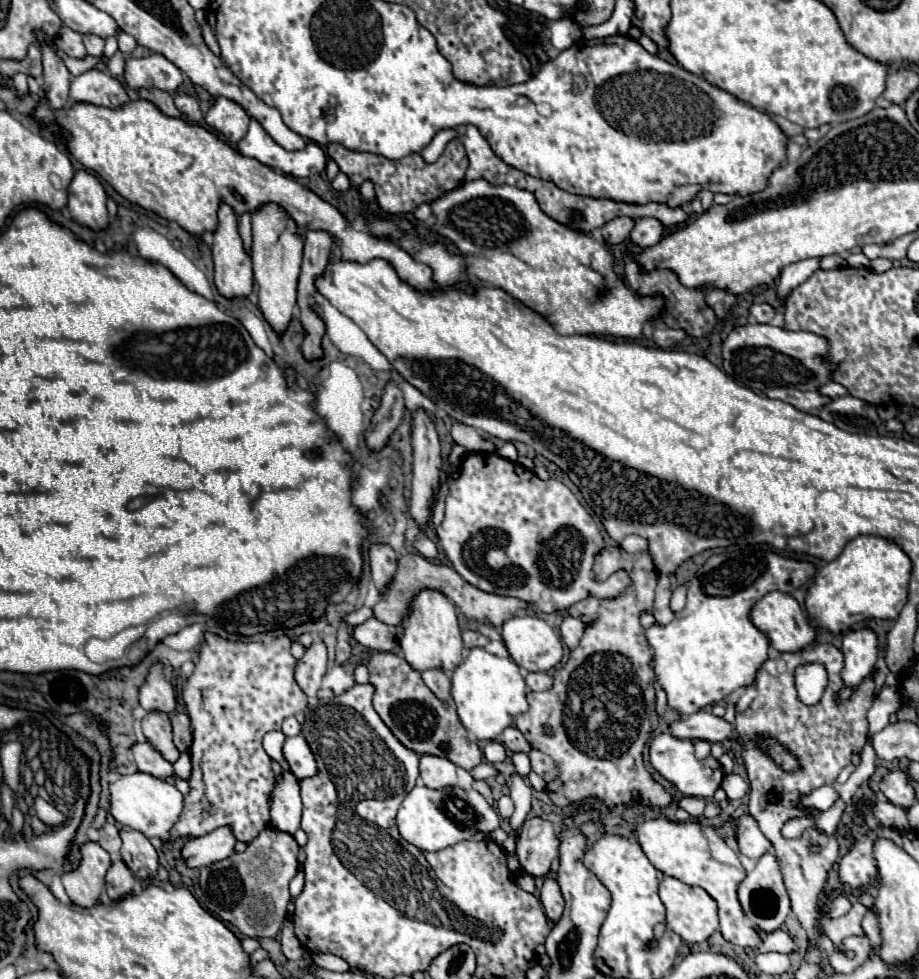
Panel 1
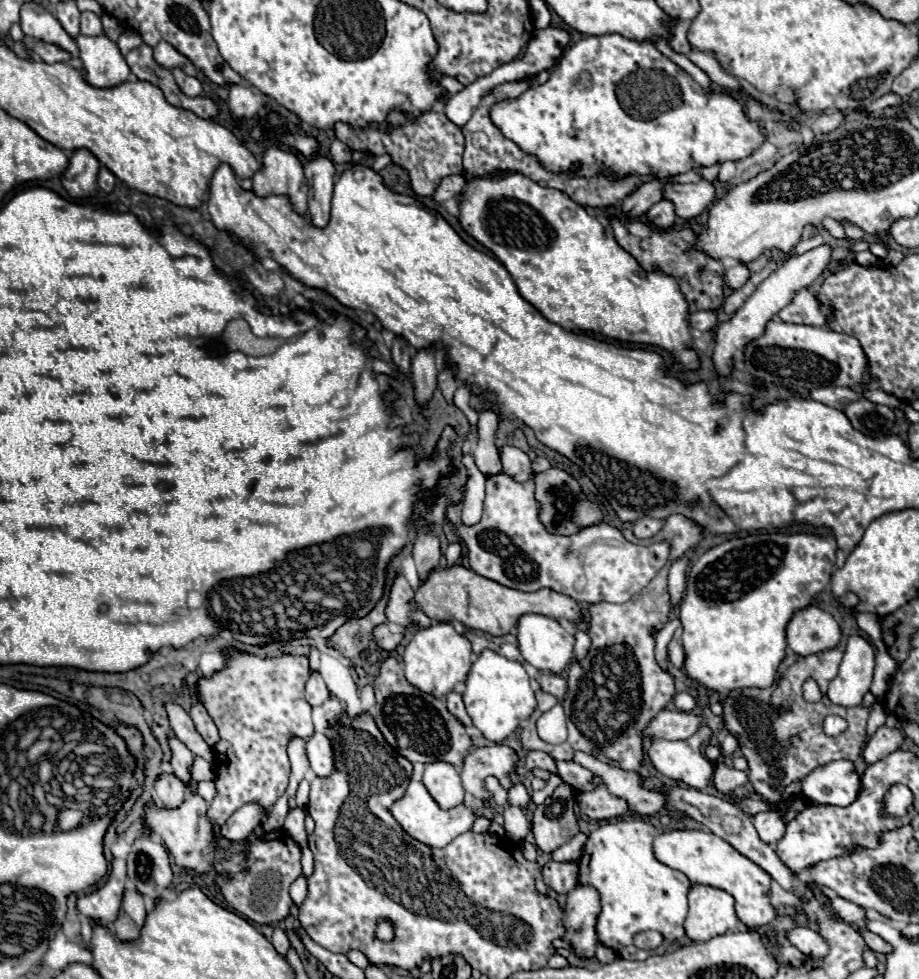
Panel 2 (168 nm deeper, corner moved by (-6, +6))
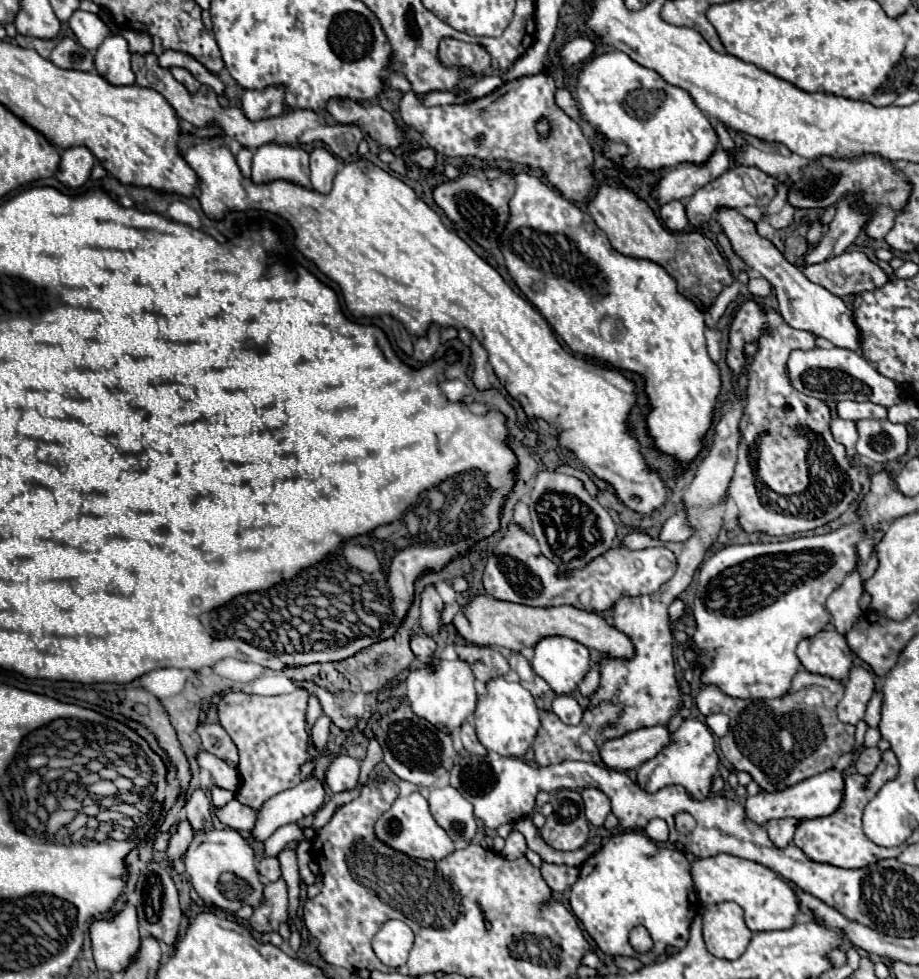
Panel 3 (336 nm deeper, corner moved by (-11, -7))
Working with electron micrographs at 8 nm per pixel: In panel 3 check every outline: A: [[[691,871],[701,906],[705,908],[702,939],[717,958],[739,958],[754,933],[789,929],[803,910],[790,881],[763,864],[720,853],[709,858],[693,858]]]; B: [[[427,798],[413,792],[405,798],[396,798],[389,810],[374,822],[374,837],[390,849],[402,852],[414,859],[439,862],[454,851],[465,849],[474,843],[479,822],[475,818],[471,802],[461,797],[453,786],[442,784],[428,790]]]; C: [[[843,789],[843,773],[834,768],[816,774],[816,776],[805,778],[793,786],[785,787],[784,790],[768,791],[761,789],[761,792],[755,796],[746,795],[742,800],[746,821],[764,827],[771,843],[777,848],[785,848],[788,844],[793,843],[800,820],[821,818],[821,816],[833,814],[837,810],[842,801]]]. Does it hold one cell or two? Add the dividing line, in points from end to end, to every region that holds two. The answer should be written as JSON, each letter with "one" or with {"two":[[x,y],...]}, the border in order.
{"A":{"two":[[705,908],[712,902],[734,901],[742,909],[744,922],[753,933]]},"B":{"two":[[427,798],[433,820],[447,834],[456,850]]},"C":{"two":[[799,820],[791,816],[773,818],[764,827]]}}

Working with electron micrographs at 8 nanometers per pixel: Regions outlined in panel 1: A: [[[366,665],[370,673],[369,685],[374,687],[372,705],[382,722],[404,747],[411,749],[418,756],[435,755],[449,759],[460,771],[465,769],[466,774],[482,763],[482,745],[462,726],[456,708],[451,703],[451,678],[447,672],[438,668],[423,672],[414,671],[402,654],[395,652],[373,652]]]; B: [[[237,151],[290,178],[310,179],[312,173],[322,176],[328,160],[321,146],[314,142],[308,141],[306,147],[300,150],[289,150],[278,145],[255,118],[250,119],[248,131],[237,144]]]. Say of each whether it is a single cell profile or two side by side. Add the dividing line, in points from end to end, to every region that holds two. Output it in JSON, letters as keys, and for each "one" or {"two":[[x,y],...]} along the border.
{"A":{"two":[[421,672],[421,678],[427,688],[437,698],[450,702]]},"B":"one"}

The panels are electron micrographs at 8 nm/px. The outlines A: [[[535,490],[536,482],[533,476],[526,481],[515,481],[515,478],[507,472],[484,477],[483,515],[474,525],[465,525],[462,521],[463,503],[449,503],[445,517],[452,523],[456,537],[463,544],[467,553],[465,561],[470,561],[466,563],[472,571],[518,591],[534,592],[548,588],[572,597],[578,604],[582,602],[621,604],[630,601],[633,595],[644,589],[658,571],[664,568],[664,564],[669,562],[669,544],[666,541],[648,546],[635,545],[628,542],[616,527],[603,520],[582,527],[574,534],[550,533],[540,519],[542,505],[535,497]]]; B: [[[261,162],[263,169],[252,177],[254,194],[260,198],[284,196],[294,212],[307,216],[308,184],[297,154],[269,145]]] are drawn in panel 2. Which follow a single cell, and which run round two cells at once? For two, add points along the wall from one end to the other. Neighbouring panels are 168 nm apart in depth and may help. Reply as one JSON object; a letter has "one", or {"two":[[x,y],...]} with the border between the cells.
{"A":"one","B":"one"}

